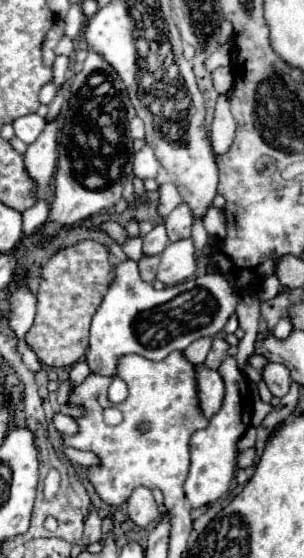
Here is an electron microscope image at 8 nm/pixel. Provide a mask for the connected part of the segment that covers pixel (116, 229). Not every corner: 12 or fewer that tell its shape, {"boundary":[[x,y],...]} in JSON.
{"boundary":[[113,220],[101,222],[99,226],[115,242],[123,244],[127,240],[125,228]]}

